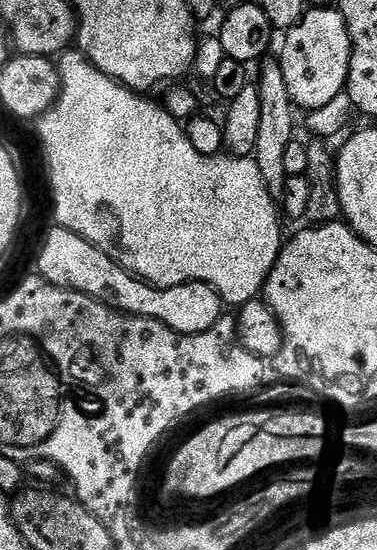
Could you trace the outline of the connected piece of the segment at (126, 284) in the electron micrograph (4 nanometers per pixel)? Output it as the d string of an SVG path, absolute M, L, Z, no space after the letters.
M63 232L48 238L48 250L44 250L44 274L48 274L46 280L55 286L82 292L124 314L153 318L175 334L206 332L218 324L226 310L226 303L220 299L218 292L206 284L187 282L181 286L152 286L127 270L116 270L116 266L112 266L104 254L96 254L96 250L92 250L92 246L84 246L80 238L72 238L72 234Z

